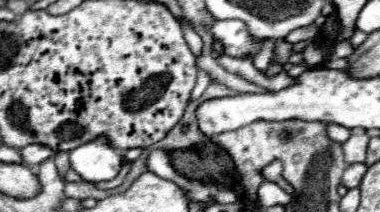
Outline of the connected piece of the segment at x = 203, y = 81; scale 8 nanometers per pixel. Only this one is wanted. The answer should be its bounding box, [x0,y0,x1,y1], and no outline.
[191,70,209,100]

